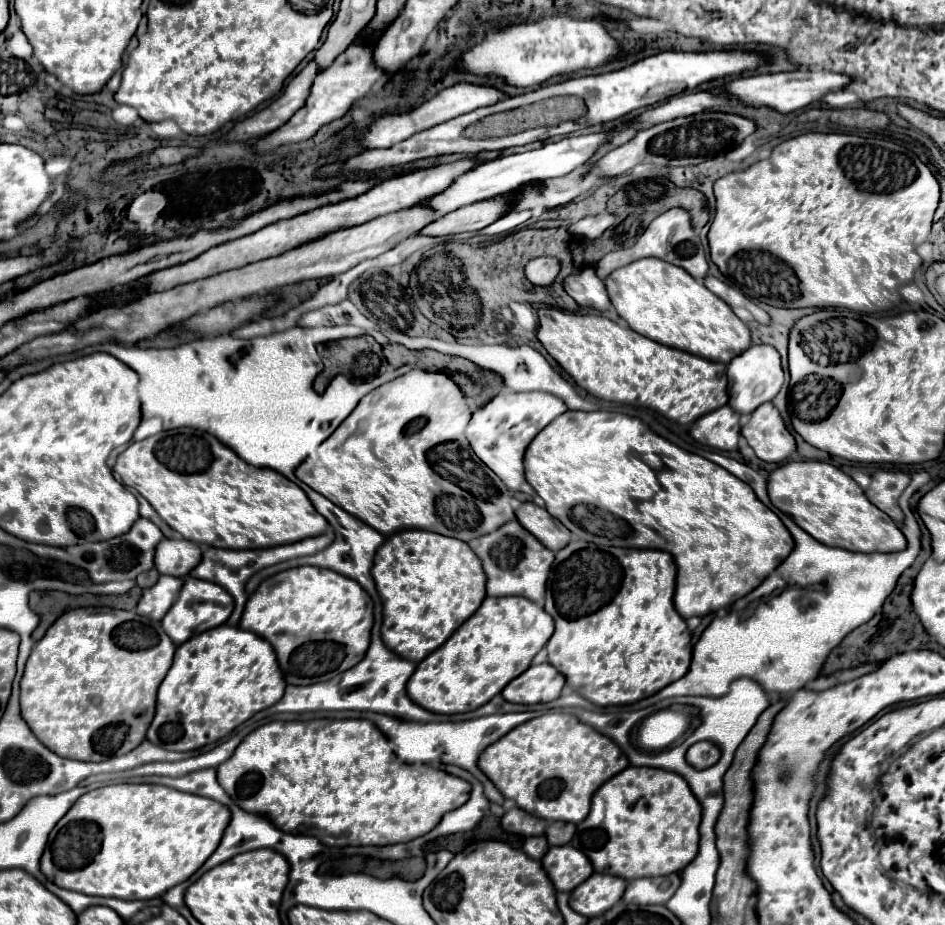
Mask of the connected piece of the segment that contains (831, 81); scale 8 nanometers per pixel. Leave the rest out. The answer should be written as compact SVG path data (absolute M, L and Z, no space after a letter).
M813 69L813 71L791 71L791 73L771 73L771 75L753 75L753 77L741 77L735 79L733 83L725 85L723 89L747 99L747 103L755 103L755 107L773 107L781 113L791 113L795 109L803 109L827 93L837 93L843 91L847 85L853 83L853 77L847 73L835 73L835 71L823 71L823 69Z

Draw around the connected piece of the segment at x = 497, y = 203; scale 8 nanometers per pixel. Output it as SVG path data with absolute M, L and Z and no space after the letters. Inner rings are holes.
M497 195L487 201L471 203L467 207L461 207L453 213L443 215L435 223L427 225L421 233L423 235L453 235L453 233L463 233L463 231L479 231L503 215L507 215L513 207L513 195Z

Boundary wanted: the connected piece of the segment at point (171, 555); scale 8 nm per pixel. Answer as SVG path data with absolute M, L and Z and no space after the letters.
M163 539L155 551L155 567L161 575L187 577L199 559L199 545L187 539Z

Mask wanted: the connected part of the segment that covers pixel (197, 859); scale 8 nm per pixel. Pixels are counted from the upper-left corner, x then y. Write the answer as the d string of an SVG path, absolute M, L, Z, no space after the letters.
M107 785L81 795L53 827L41 859L41 871L59 887L85 895L119 899L153 899L187 881L219 845L231 811L215 799L179 793L163 785Z

